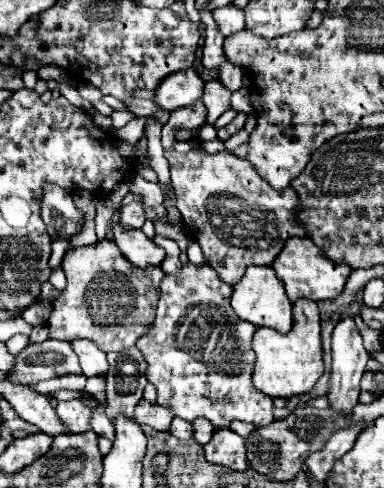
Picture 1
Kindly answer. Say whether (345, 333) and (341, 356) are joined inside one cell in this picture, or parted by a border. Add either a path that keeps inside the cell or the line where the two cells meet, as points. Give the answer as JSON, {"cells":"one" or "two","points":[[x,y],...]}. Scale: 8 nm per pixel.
{"cells":"one","points":[[341,345]]}

